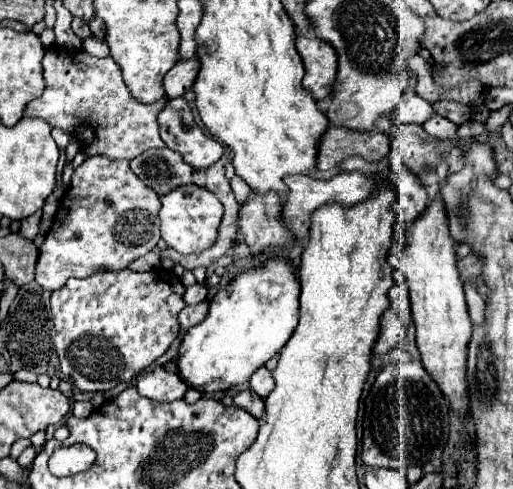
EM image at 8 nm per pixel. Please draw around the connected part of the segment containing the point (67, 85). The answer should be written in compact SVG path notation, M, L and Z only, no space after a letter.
M52 47L44 55L44 93L26 105L24 117L40 117L50 127L58 127L80 145L84 157L110 157L132 161L152 147L164 147L158 133L158 113L166 105L164 95L152 105L136 101L124 83L122 67L108 57L94 57L86 51L66 51Z

